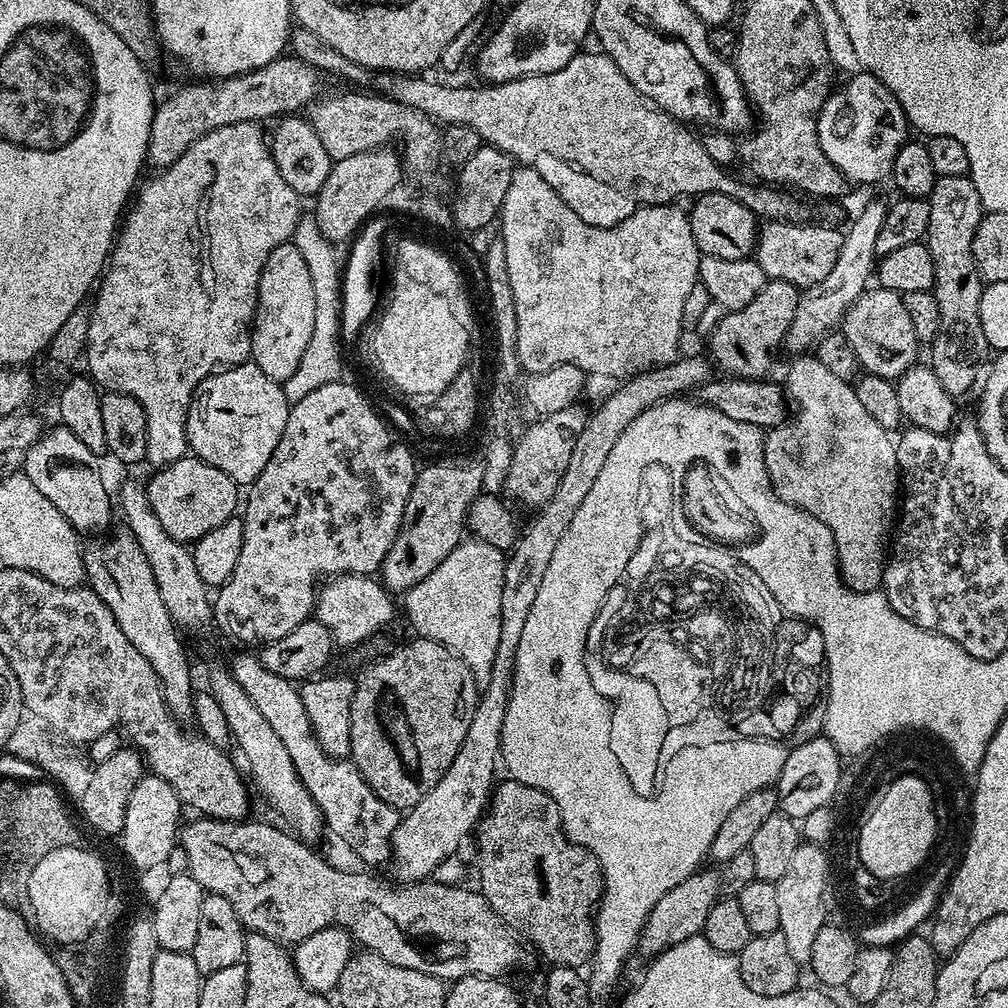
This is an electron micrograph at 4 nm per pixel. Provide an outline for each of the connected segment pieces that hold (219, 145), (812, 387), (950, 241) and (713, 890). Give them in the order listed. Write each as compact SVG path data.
M238 122L230 126L222 126L198 138L198 142L190 145L172 165L159 169L153 175L156 176L153 180L146 181L145 179L139 185L119 225L118 235L112 245L112 254L108 258L102 279L94 292L94 301L91 303L90 334L86 349L87 375L95 380L101 389L130 394L130 398L134 398L140 403L142 410L146 410L144 460L152 463L151 467L156 470L165 468L167 464L178 462L189 451L186 418L196 387L213 372L221 368L231 368L234 364L243 364L251 357L252 321L256 319L256 295L258 282L262 278L262 266L266 266L266 258L270 258L270 250L274 250L274 246L282 246L293 239L296 224L302 215L302 209L300 209L302 197L290 186L290 182L286 182L286 178L282 178L272 157L272 149L266 139L266 132L260 128L263 127L256 122Z
M800 354L788 368L786 392L800 407L796 420L789 419L767 433L764 441L764 461L770 474L772 489L782 502L802 509L818 518L834 534L836 553L840 559L840 575L847 588L855 592L874 592L884 583L884 565L890 555L890 541L898 520L898 489L900 470L896 466L896 445L889 429L878 426L858 402L855 387L849 381L830 374L819 358Z
M969 175L937 179L934 190L926 199L930 206L930 226L926 243L934 262L931 293L936 297L940 315L938 334L930 342L932 348L930 367L949 395L960 398L963 392L970 391L975 384L977 387L982 369L990 356L986 333L982 331L980 313L986 284L976 268L972 253L975 231L978 230L985 210Z
M704 871L693 872L690 878L678 882L678 886L674 886L669 892L662 894L658 902L654 902L644 923L644 929L640 931L639 951L659 954L668 948L673 948L678 942L703 933L706 926L706 914L710 914L710 906L714 906L720 896L719 871Z

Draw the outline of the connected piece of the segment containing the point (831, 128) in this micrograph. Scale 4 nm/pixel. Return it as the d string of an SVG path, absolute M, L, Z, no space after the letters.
M861 70L845 80L848 81L828 97L816 120L822 154L826 154L853 185L887 181L898 150L910 136L906 114L892 91L868 72Z

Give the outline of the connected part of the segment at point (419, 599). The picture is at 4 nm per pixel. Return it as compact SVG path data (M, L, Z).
M466 538L440 562L422 582L418 582L418 585L412 587L404 596L404 600L406 600L406 614L411 626L415 630L413 633L421 639L436 641L440 645L446 646L455 653L456 656L462 657L463 661L467 664L467 668L474 674L475 684L479 691L483 691L490 684L490 673L494 666L494 657L498 654L499 631L501 630L502 583L505 577L506 560L507 557L503 549L494 547L490 543L482 542L475 538Z

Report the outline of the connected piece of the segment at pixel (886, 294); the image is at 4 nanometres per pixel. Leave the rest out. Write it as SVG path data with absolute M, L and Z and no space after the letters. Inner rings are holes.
M879 286L869 287L848 308L842 331L846 342L854 346L854 354L858 354L861 369L869 376L881 376L896 382L917 363L918 341L901 293Z

